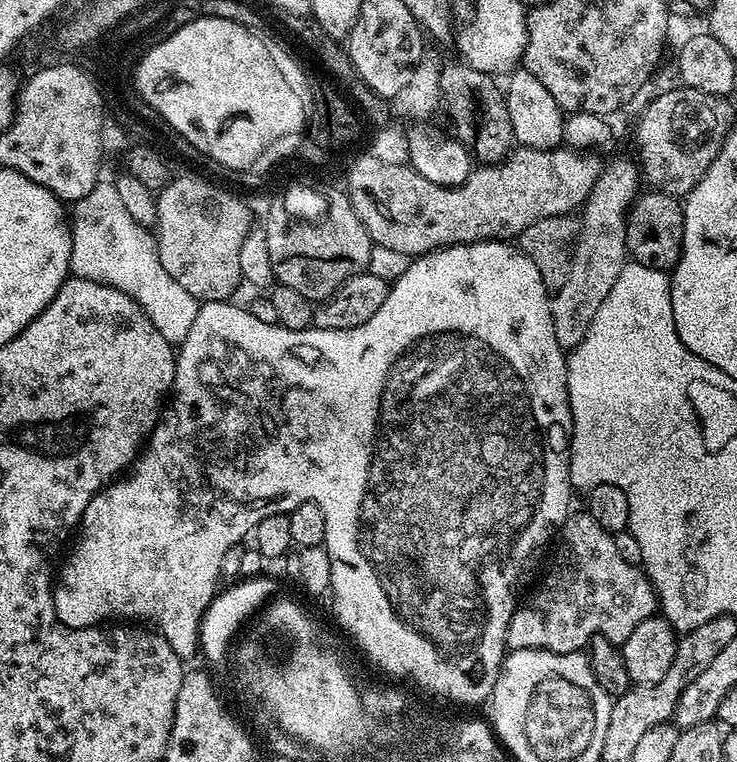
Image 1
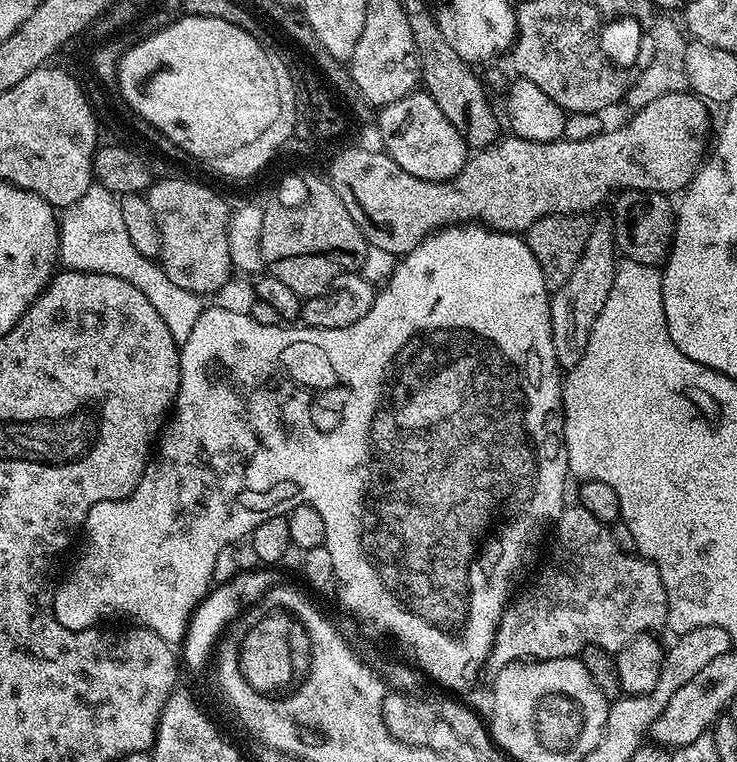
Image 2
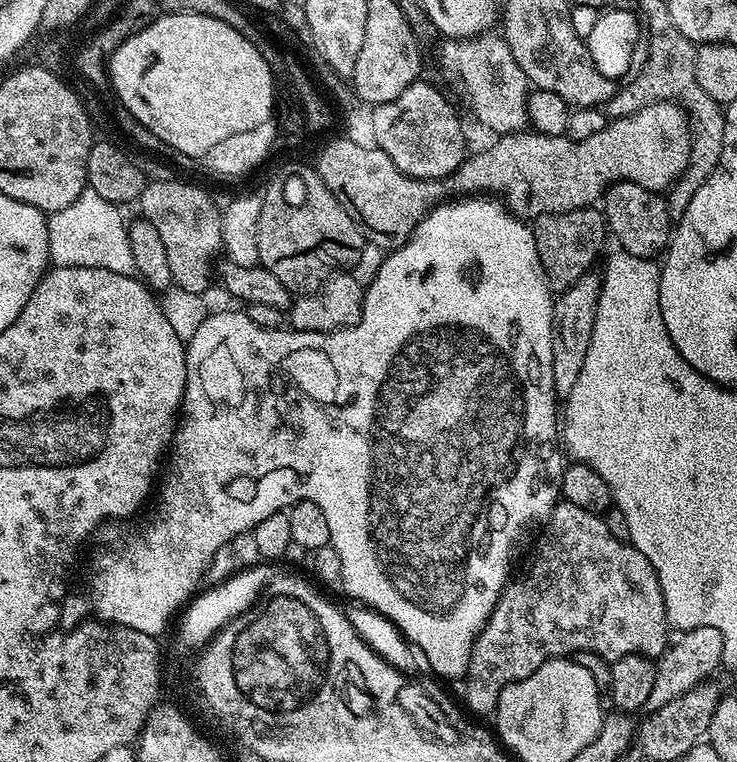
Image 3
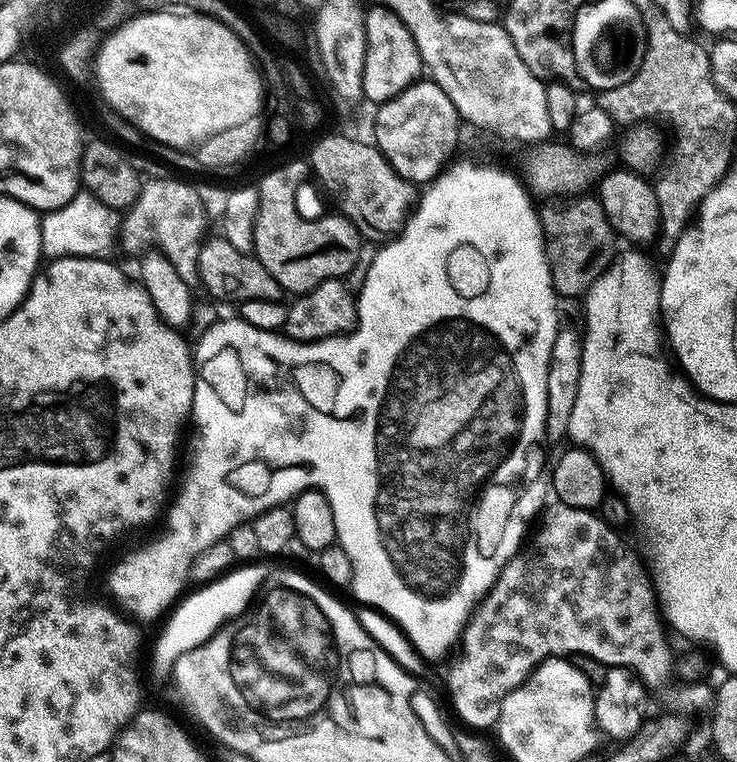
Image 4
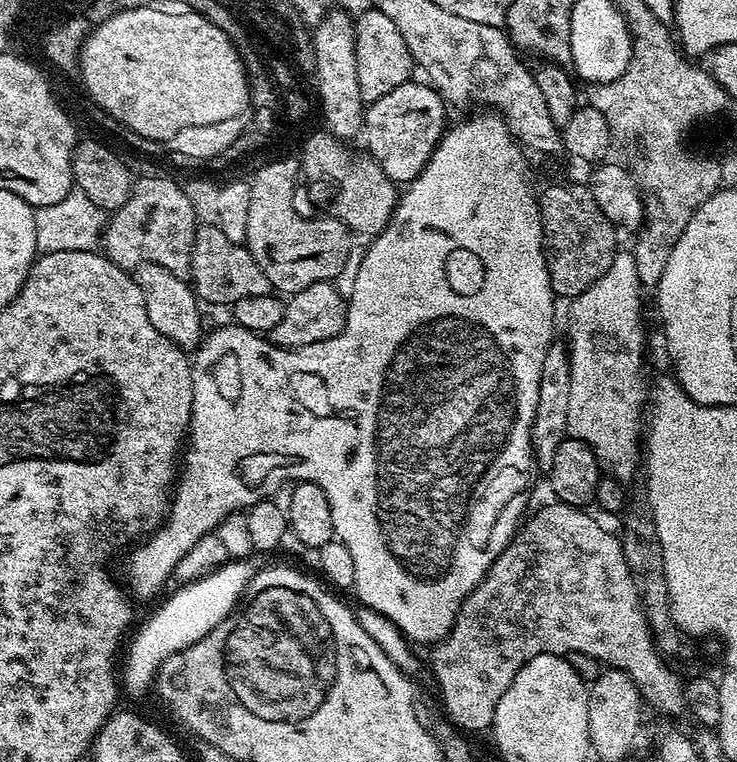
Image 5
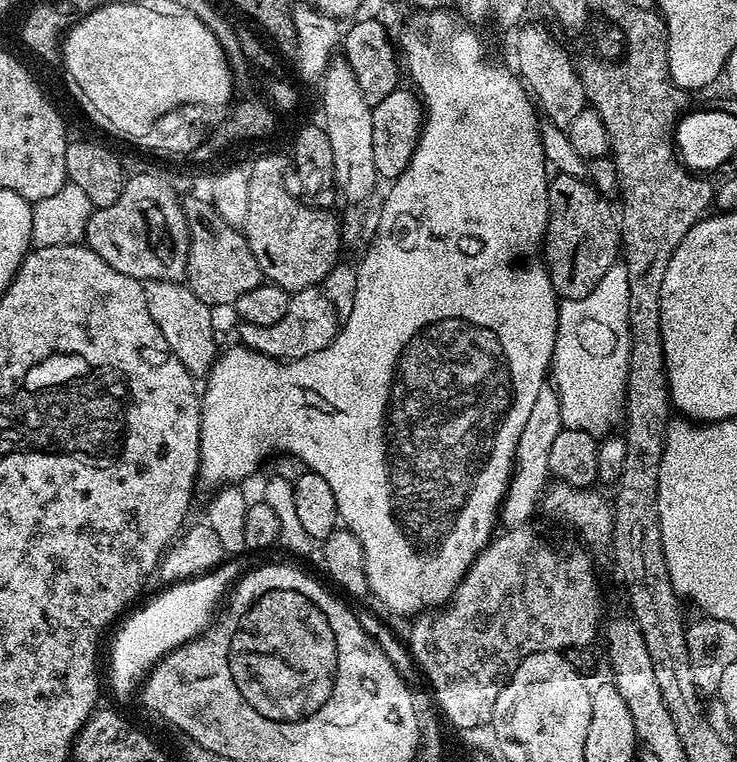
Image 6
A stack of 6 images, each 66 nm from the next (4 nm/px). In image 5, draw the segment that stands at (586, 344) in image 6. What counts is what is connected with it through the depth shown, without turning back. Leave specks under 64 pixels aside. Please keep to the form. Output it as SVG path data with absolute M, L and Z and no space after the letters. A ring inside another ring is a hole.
M617 251L616 257L610 262L610 266L606 270L606 274L602 274L602 278L598 278L598 282L594 282L583 292L581 296L575 297L571 301L572 317L568 320L568 340L566 347L568 349L568 357L570 358L570 418L568 419L568 436L573 440L581 440L590 446L590 450L594 450L594 454L599 458L601 465L610 467L611 475L620 478L623 477L624 468L628 472L632 472L636 468L636 463L640 460L640 435L644 432L644 403L648 400L648 388L644 385L644 324L640 321L640 295L642 289L640 287L640 279L638 278L638 270L636 263L632 257L631 251Z

